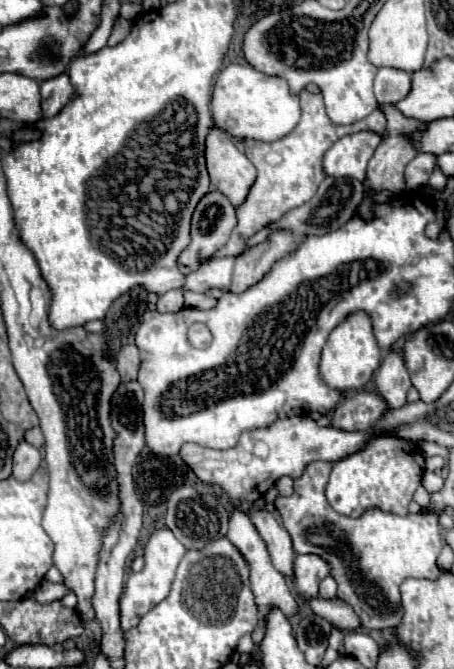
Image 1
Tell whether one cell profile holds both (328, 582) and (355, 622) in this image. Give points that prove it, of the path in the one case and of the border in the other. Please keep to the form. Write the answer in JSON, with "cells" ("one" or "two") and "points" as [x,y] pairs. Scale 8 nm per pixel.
{"cells":"two","points":[[318,596],[324,598],[335,598],[337,596]]}

